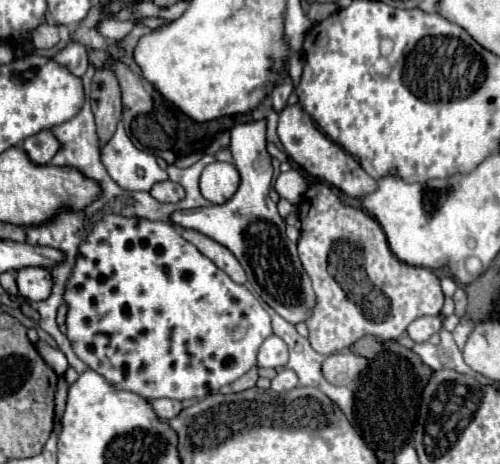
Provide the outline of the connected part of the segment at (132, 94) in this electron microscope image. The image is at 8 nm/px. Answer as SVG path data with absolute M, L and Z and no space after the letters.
M125 63L113 65L113 71L117 73L117 79L121 81L121 93L123 93L123 124L130 135L131 121L137 115L145 115L153 111L153 97L149 89L145 89L143 79L139 79Z

